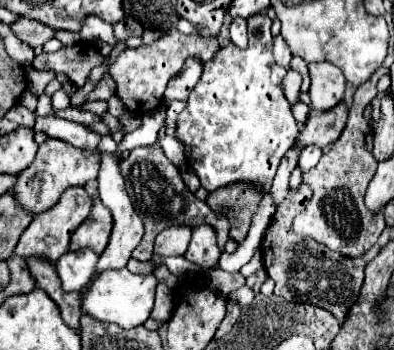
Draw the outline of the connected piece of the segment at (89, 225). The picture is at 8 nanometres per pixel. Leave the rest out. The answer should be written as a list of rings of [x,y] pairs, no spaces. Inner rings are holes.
[[[87,182],[83,186],[87,190],[87,194],[93,198],[93,208],[91,208],[91,220],[85,220],[77,232],[73,232],[73,244],[69,242],[69,250],[81,250],[81,248],[91,248],[93,252],[101,254],[105,250],[105,246],[109,244],[109,234],[113,228],[113,220],[111,220],[111,212],[101,204],[99,196],[95,192],[91,192],[91,188],[97,188],[97,182]]]

